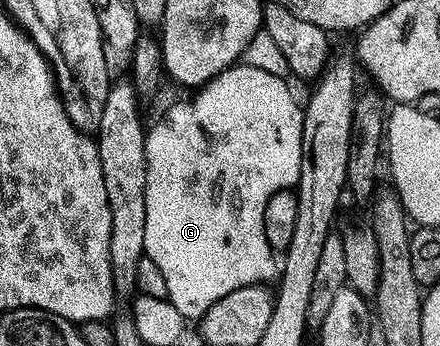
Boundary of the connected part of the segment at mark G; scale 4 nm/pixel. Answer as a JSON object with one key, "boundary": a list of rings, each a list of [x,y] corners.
{"boundary":[[[245,65],[229,67],[221,71],[215,79],[209,79],[193,92],[194,99],[187,103],[178,103],[166,111],[166,116],[153,128],[146,132],[146,188],[144,189],[144,249],[145,256],[156,263],[160,272],[164,273],[167,285],[166,299],[181,313],[183,320],[201,320],[202,315],[220,297],[228,297],[232,289],[247,287],[253,283],[265,284],[266,279],[275,278],[275,252],[268,245],[268,237],[264,237],[264,205],[268,205],[268,197],[281,191],[294,189],[300,177],[301,163],[301,131],[303,108],[294,100],[290,92],[289,82],[280,77],[272,77],[272,73],[263,73],[261,69],[252,69]]]}

